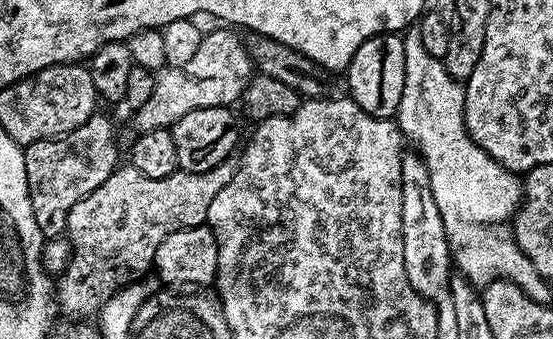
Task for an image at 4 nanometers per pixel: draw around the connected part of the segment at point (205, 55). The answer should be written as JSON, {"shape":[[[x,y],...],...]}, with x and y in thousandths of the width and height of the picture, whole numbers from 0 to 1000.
{"shape":[[[396,83],[403,86],[369,94],[363,139],[356,139],[354,156],[336,186],[327,186],[327,198],[297,201],[282,224],[277,283],[262,316],[241,333],[251,392],[304,378],[320,363],[327,339],[356,327],[356,316],[418,316],[438,289],[439,263],[458,224],[458,183],[447,156],[441,112],[430,109],[423,83]]]}

